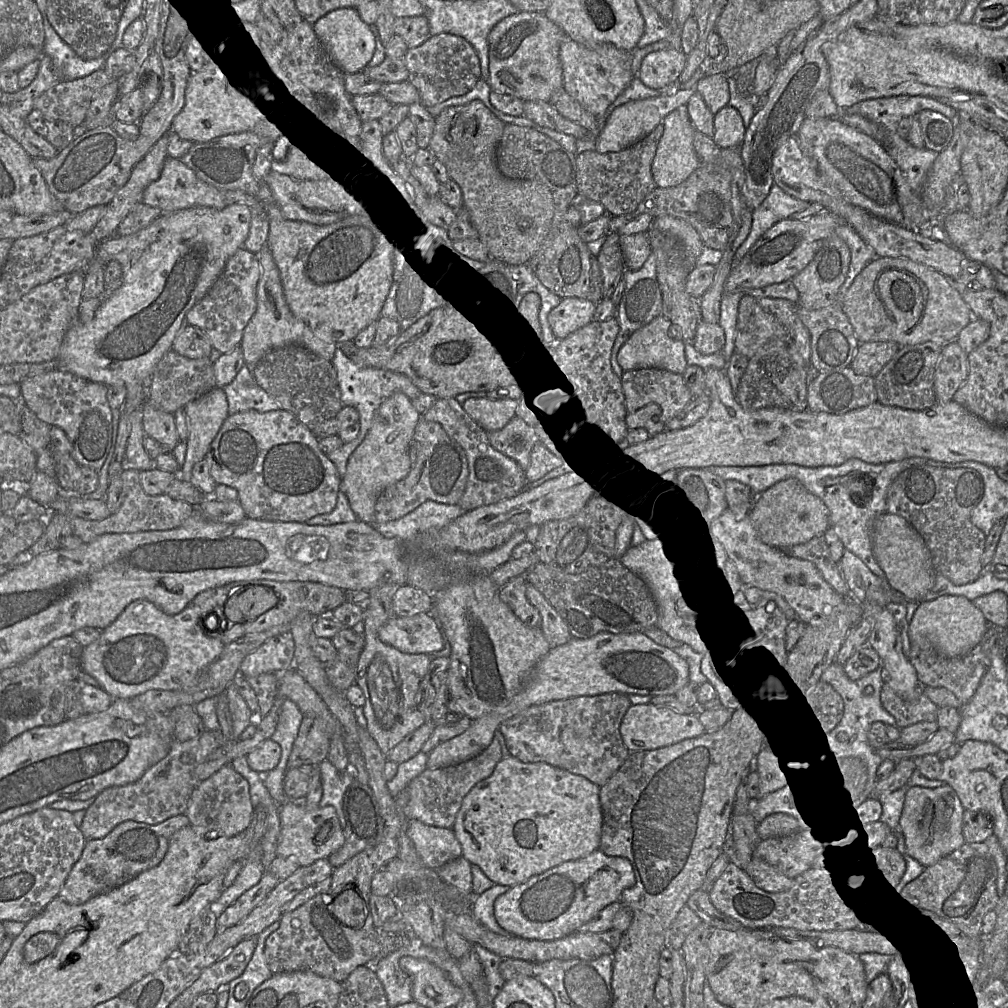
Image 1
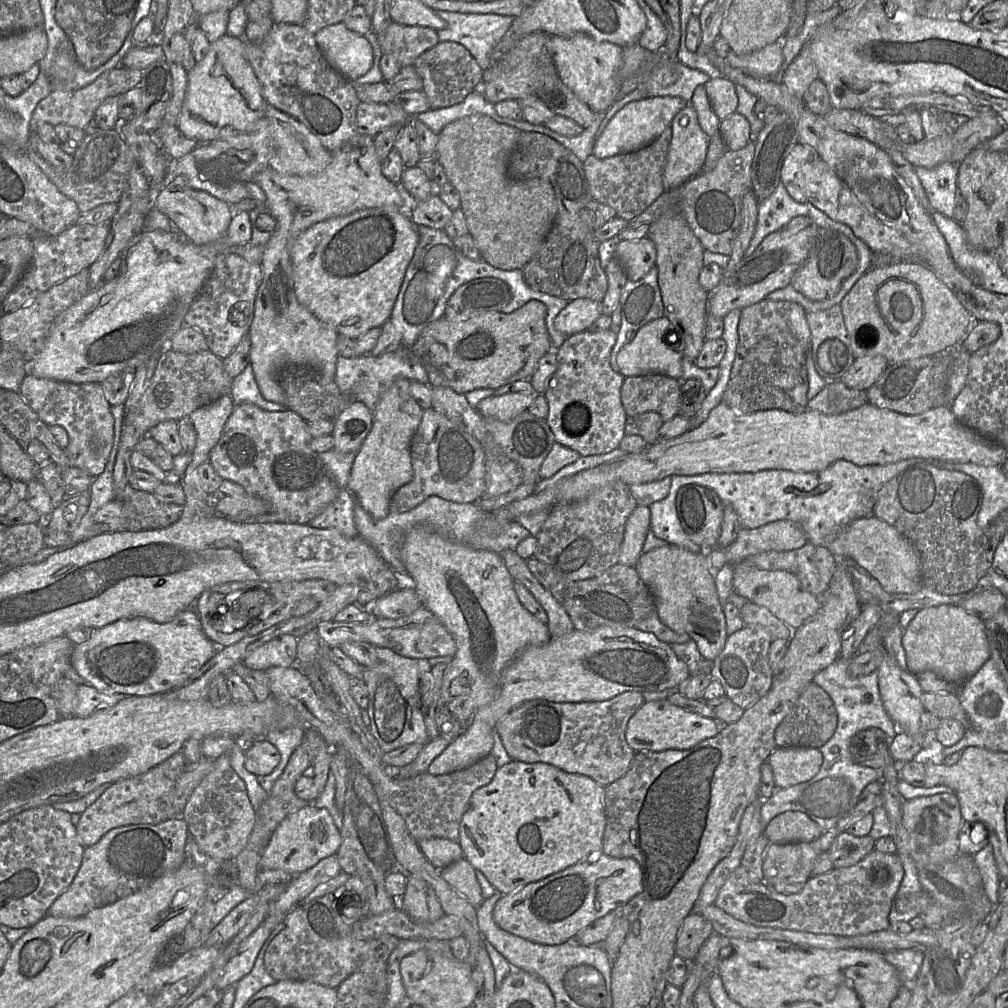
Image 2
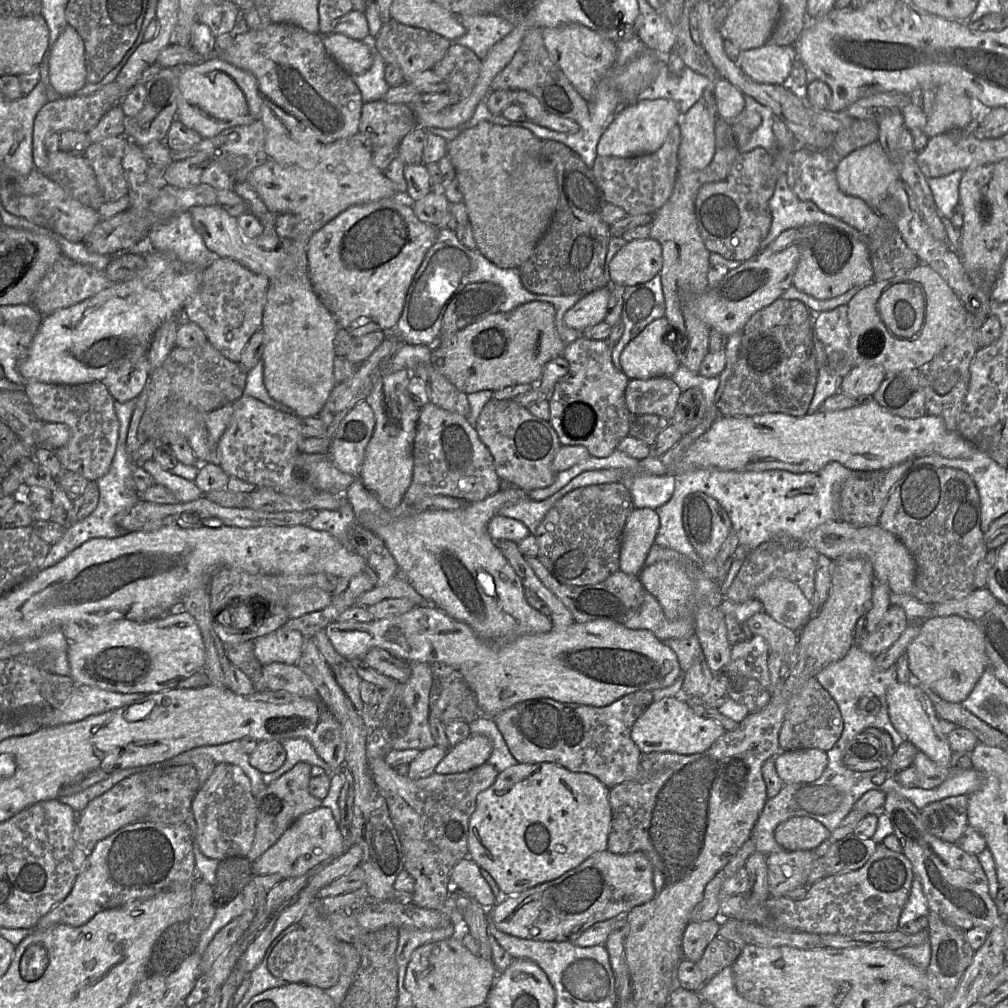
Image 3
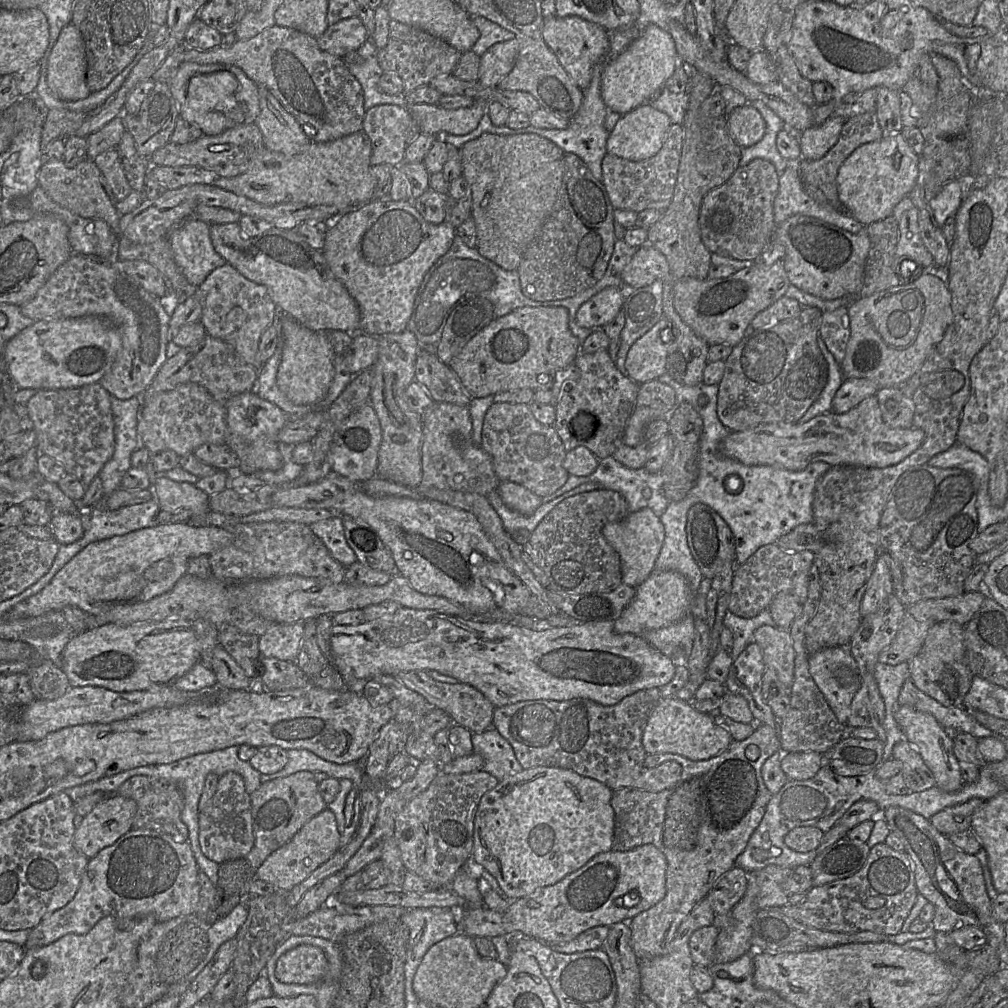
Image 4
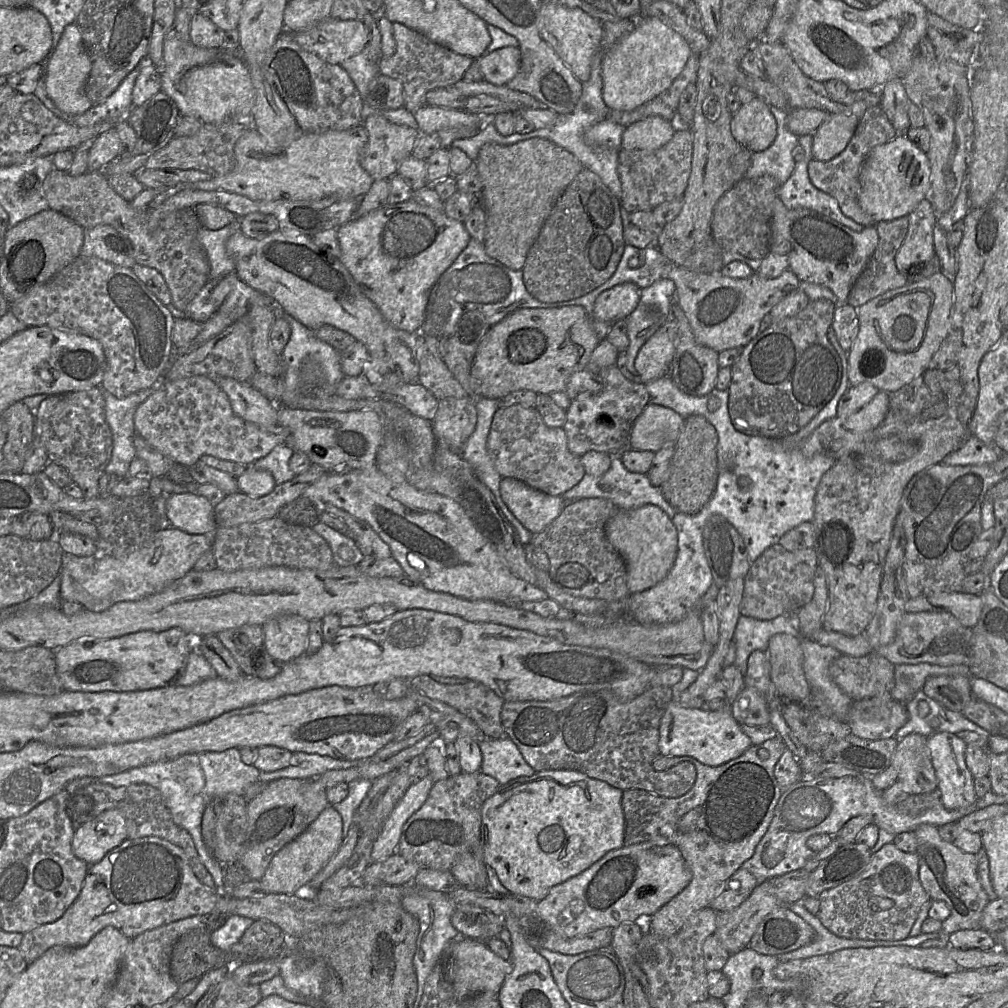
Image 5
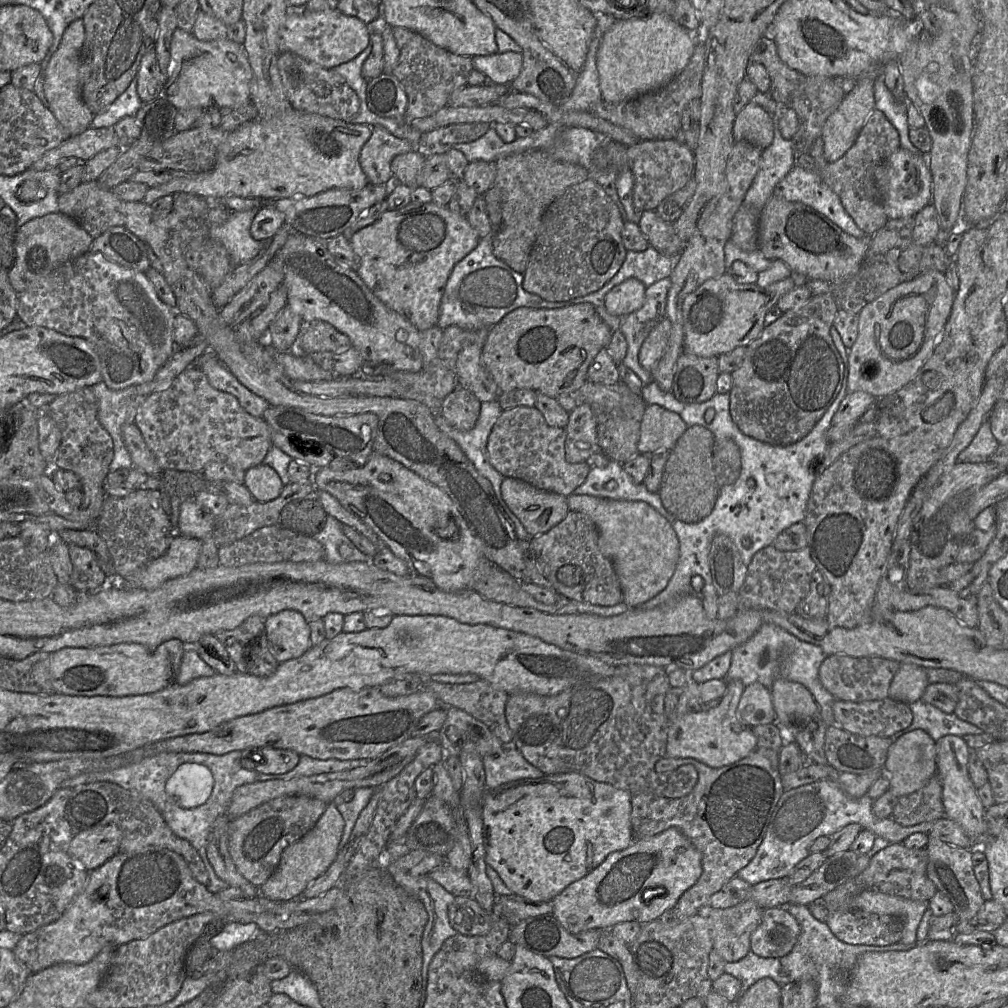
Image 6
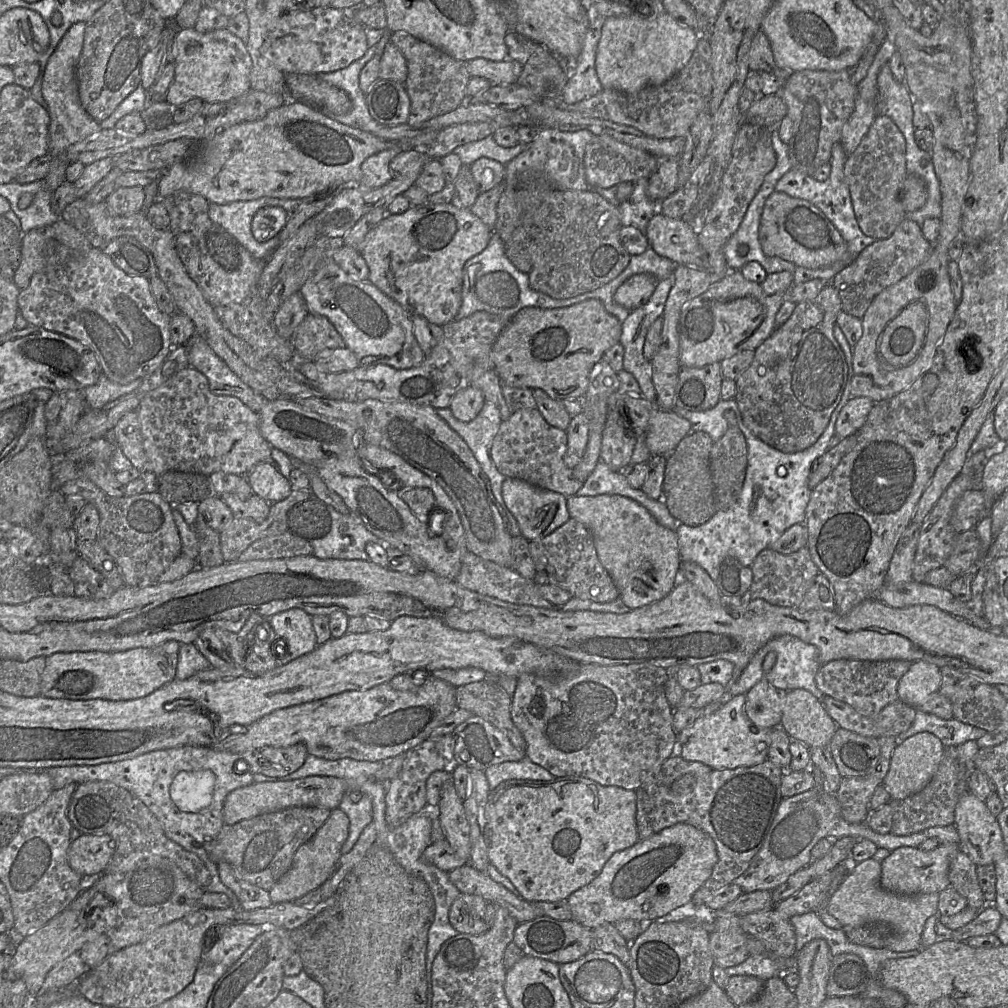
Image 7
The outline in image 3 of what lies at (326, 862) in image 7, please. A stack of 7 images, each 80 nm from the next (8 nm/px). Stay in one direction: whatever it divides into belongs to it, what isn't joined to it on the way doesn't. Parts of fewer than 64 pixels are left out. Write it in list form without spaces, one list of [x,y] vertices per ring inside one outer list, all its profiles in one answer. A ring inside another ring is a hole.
[[[316,808],[296,819],[275,844],[254,863],[254,875],[279,874],[283,879],[299,877],[324,860],[330,860],[345,851],[346,838],[336,823],[332,811]]]

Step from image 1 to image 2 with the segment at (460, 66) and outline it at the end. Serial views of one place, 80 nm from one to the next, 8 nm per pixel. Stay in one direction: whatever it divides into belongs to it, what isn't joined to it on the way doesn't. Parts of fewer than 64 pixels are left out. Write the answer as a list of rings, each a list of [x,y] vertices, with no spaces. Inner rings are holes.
[[[439,41],[421,54],[412,66],[423,81],[422,91],[427,96],[430,109],[460,103],[482,84],[483,70],[466,47],[457,42]]]

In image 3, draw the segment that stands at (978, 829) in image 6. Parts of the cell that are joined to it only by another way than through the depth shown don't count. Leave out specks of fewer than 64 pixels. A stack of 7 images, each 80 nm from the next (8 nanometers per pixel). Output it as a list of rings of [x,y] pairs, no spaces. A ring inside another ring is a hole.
[[[896,681],[889,687],[886,699],[889,718],[903,738],[937,765],[950,767],[952,750],[947,735],[941,730],[940,718],[928,695],[919,687]]]

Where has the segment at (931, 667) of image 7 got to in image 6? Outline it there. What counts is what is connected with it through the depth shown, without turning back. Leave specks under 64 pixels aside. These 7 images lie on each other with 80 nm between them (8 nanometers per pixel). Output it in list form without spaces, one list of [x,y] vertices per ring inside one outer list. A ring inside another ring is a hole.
[[[901,664],[889,689],[889,697],[910,704],[922,698],[930,684],[926,668],[912,664]]]

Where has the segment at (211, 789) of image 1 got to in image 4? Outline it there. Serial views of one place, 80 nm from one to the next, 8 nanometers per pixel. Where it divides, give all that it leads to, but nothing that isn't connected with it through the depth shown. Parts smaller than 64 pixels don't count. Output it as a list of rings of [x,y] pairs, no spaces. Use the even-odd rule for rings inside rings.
[[[236,772],[219,777],[211,804],[199,812],[199,843],[202,853],[218,864],[245,858],[254,845],[250,795],[243,778]]]

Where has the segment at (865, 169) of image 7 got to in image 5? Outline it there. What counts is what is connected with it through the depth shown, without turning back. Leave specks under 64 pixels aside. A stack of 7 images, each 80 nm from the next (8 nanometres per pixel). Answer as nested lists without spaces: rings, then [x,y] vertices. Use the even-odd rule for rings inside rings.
[[[880,105],[869,107],[861,117],[851,140],[840,154],[828,161],[815,159],[809,161],[808,175],[811,183],[816,188],[834,197],[844,215],[863,227],[874,226],[878,222],[874,222],[859,204],[859,172],[865,158],[874,147],[885,144],[896,136],[897,131],[886,117]]]

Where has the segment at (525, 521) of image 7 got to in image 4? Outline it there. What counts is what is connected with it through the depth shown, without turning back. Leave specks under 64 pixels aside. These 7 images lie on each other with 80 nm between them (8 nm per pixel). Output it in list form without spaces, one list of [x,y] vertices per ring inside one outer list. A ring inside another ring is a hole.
[[[500,481],[498,493],[505,505],[525,516],[532,515],[543,503],[552,500],[552,495],[538,496],[526,487],[510,481]]]

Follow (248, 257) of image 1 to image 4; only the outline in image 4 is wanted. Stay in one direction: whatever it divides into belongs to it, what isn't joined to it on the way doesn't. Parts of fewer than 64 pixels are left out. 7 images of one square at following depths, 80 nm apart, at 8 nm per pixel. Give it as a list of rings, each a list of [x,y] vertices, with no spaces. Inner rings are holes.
[[[226,262],[192,289],[199,292],[203,307],[199,322],[204,326],[207,335],[231,344],[243,361],[259,370],[262,366],[258,352],[261,335],[276,321],[279,312],[267,288],[245,278]]]

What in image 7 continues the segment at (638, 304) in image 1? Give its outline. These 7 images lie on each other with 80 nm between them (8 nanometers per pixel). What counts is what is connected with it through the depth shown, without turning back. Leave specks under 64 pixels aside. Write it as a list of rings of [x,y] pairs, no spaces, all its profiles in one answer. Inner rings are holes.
[[[671,278],[659,281],[649,301],[644,306],[630,311],[630,314],[622,323],[620,343],[624,348],[623,369],[635,377],[640,386],[642,396],[652,403],[656,402],[657,392],[652,380],[652,364],[644,357],[643,347],[649,328],[664,313],[666,301],[672,286],[673,281]]]

